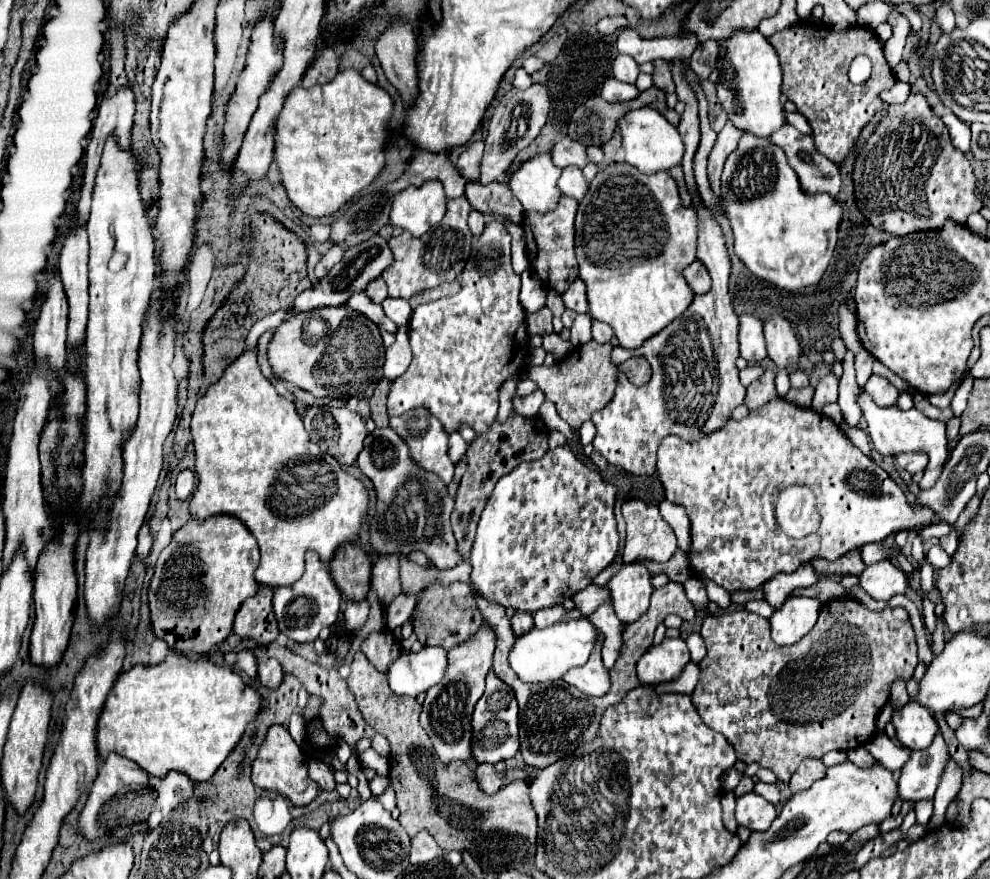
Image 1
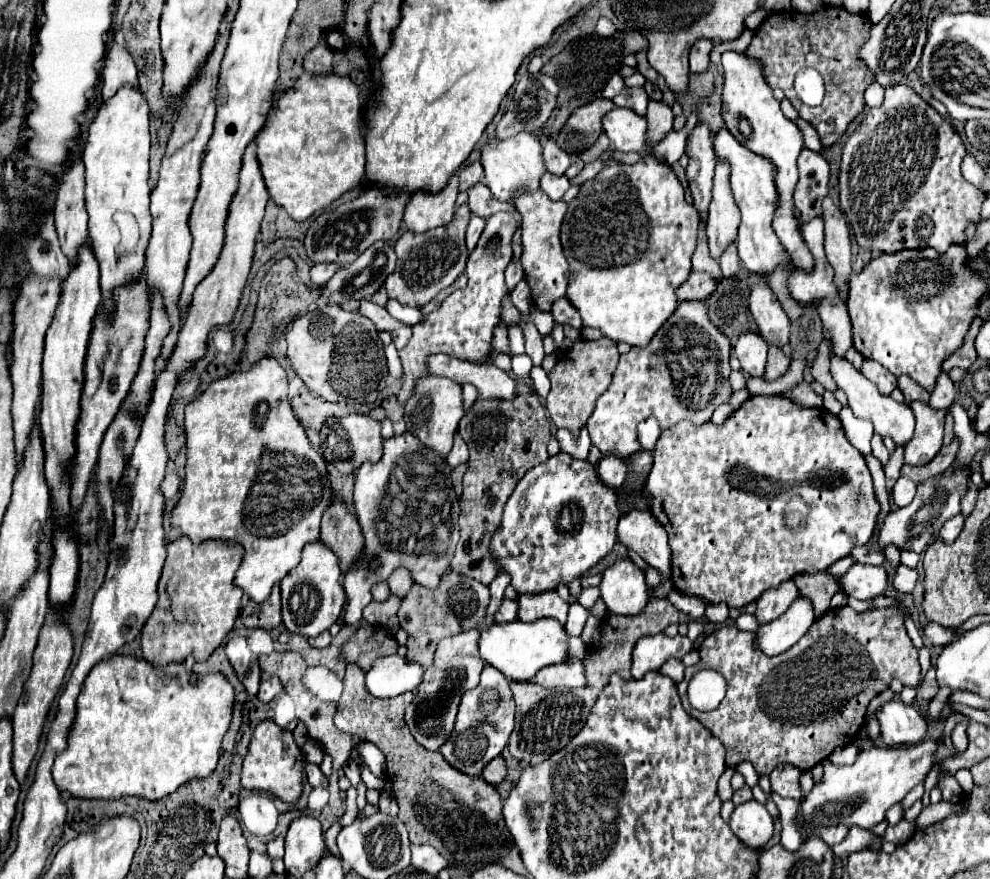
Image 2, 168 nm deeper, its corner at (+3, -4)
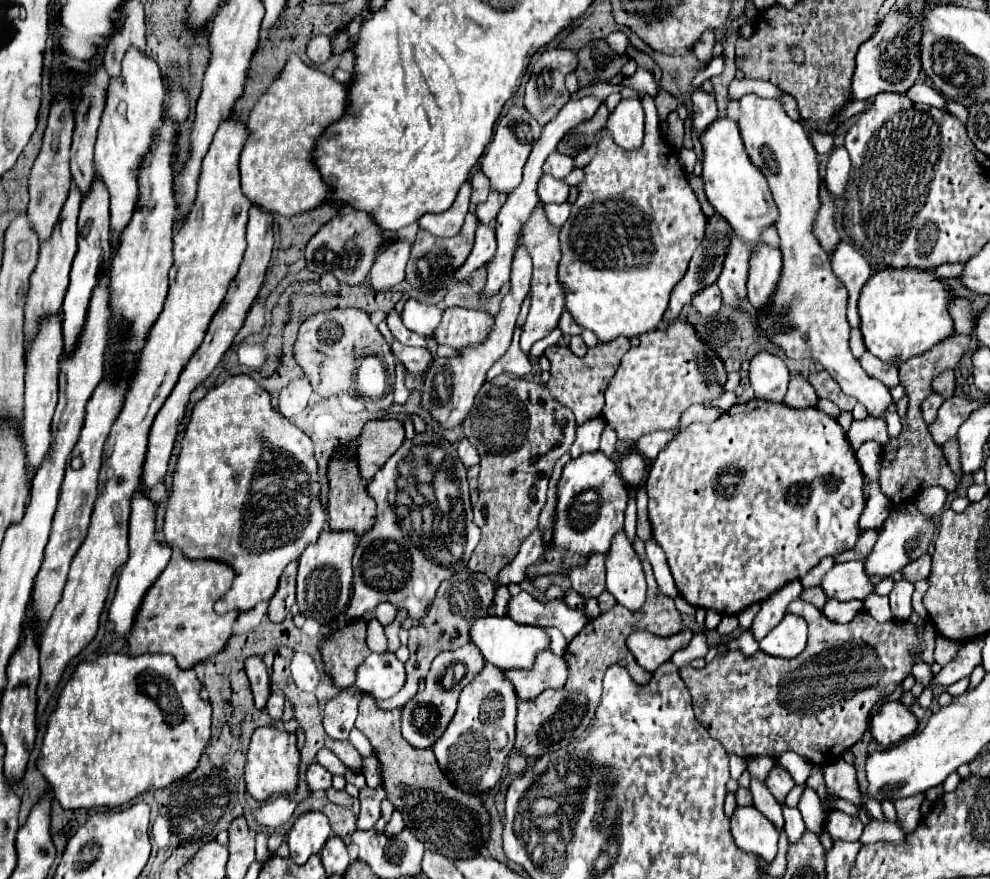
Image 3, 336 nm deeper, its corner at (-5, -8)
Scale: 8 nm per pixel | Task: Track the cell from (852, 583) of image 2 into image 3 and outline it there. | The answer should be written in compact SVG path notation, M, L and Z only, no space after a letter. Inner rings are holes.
M850 561L850 563L836 563L824 575L820 587L830 599L864 601L868 595L874 593L876 583L872 577L868 577L868 573L864 573L862 561Z

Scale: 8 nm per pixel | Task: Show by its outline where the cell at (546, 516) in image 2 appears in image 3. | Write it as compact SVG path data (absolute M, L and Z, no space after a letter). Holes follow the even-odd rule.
M584 453L578 459L572 459L564 465L562 477L558 481L556 509L554 509L554 527L552 527L552 549L566 553L580 553L588 557L590 553L606 555L612 537L624 529L624 511L628 503L626 485L618 473L618 467L604 453ZM584 491L594 491L596 501L584 503L578 495Z

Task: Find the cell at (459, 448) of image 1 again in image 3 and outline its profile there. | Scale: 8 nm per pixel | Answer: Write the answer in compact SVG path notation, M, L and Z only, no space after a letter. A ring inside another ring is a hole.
M462 439L462 441L458 443L458 457L460 457L460 461L462 461L466 467L478 465L478 453L476 453L476 449L468 443L468 439Z

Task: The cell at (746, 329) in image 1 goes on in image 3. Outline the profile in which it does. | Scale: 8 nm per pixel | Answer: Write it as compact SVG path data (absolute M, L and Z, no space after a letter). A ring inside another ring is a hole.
M760 351L750 359L750 385L758 399L780 403L786 395L788 379L788 367L778 355Z

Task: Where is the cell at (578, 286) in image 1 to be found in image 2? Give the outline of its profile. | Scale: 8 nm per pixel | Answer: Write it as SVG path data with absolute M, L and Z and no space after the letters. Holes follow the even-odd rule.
M566 297L558 299L554 305L552 305L552 317L558 325L572 325L576 329L582 327L582 321L580 321L580 313L576 313L576 309L572 309L570 301Z

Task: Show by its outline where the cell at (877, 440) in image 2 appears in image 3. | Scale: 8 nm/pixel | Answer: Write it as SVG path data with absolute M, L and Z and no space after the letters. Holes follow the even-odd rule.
M868 416L865 420L852 421L847 439L855 451L867 440L877 441L881 447L888 443L887 424L882 419Z

